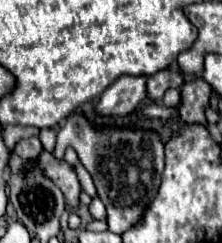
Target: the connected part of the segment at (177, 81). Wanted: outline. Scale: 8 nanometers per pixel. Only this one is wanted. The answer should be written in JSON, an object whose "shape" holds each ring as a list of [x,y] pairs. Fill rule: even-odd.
{"shape":[[[162,69],[156,75],[148,77],[148,97],[150,99],[162,99],[164,91],[170,87],[180,89],[184,85],[182,71],[172,71],[172,69]]]}

